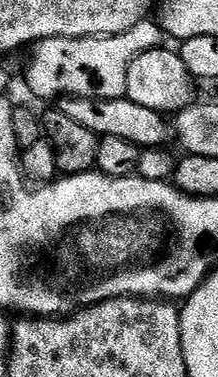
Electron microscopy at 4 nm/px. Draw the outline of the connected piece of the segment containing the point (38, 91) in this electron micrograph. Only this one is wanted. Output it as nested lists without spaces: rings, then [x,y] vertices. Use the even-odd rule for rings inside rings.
[[[156,21],[140,22],[126,34],[99,38],[45,38],[32,47],[25,86],[37,98],[124,98],[127,92],[127,70],[140,52],[160,47],[163,31]]]

